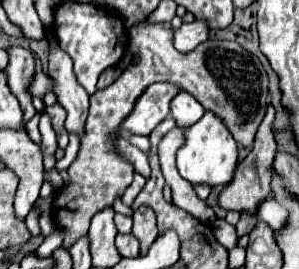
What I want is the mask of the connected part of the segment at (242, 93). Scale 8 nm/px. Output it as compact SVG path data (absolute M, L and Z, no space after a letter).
M148 19L128 27L128 51L136 57L122 75L106 89L98 89L90 95L90 115L86 121L86 135L80 141L80 151L70 165L70 183L62 187L54 199L52 217L66 229L64 247L70 247L76 239L88 233L90 219L96 211L114 203L116 195L132 183L134 167L122 159L112 145L112 137L120 131L122 119L132 111L142 91L156 81L170 81L180 89L190 91L204 109L220 115L230 129L232 137L242 145L252 145L254 131L264 119L268 105L268 75L260 61L244 51L234 41L208 39L190 53L178 53L174 43L174 29L170 23L148 23Z

